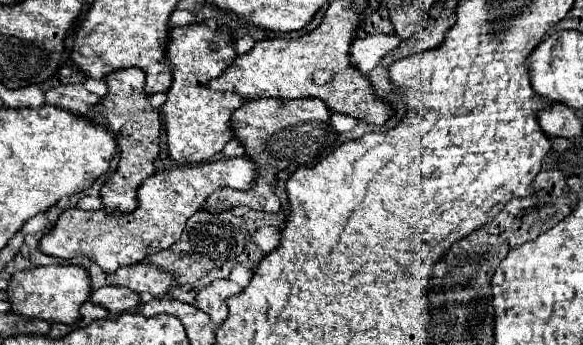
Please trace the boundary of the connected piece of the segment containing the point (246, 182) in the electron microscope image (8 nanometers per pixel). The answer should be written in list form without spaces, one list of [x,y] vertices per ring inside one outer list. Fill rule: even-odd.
[[[247,157],[219,159],[199,165],[177,165],[147,177],[137,189],[137,209],[127,215],[111,217],[105,211],[95,215],[95,211],[81,211],[77,207],[65,209],[51,231],[41,237],[39,249],[41,253],[59,259],[73,259],[79,255],[89,257],[105,273],[113,273],[119,267],[141,263],[149,255],[163,251],[179,241],[185,221],[201,209],[213,191],[223,187],[251,189],[253,181],[255,163]]]

